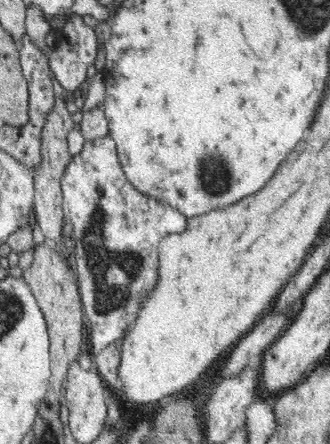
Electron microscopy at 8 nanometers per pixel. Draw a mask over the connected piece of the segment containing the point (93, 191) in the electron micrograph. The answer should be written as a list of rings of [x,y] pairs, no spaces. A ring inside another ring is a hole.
[[[110,136],[86,141],[83,150],[69,160],[63,178],[63,210],[69,218],[75,240],[75,256],[78,272],[78,289],[83,303],[84,316],[91,346],[89,352],[97,355],[105,346],[119,342],[141,310],[142,300],[156,287],[158,275],[159,244],[169,234],[183,232],[188,220],[181,212],[156,198],[141,194],[126,179],[116,144]],[[97,187],[103,188],[102,193]]]

